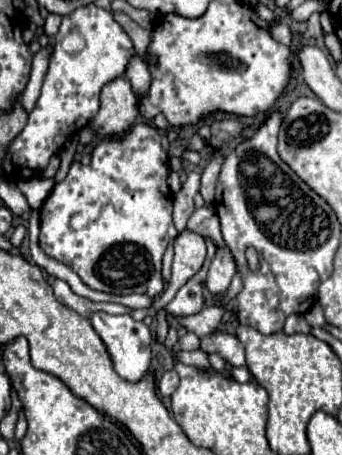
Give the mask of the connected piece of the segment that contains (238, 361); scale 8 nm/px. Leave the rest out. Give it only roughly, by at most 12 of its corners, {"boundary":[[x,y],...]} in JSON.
{"boundary":[[212,331],[202,339],[206,353],[218,353],[242,367],[244,345],[228,333]]}

